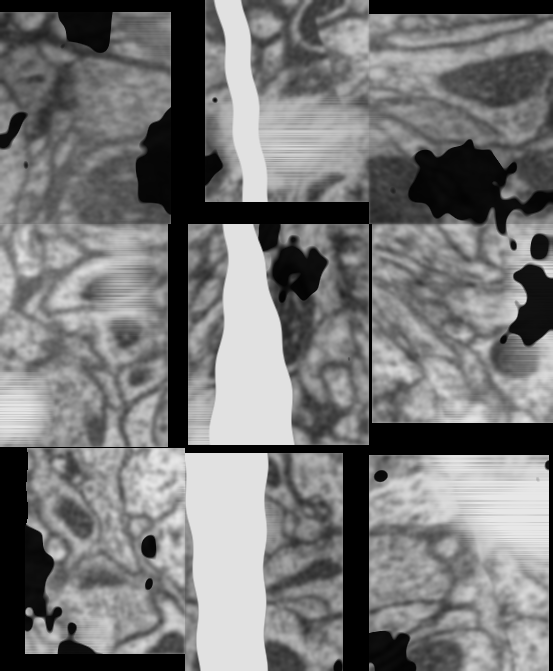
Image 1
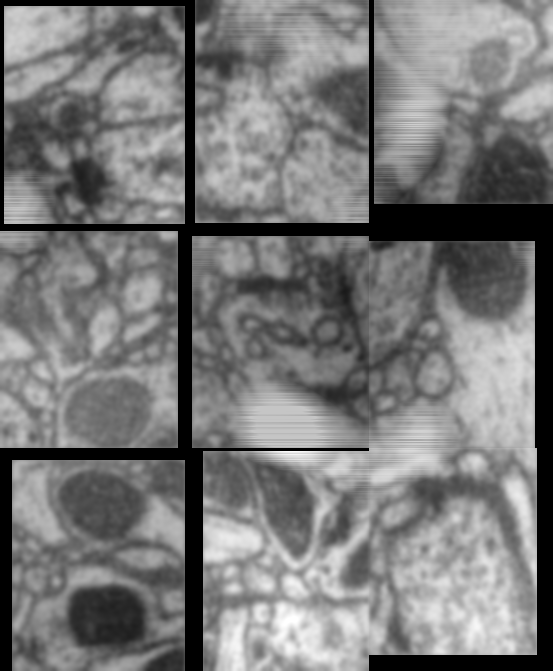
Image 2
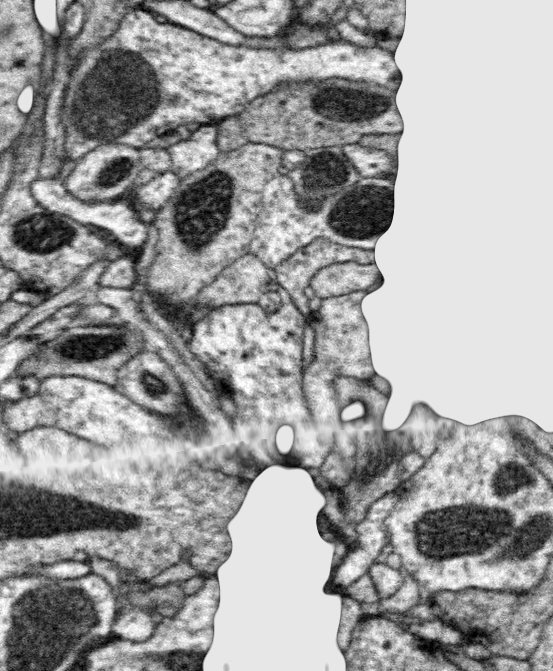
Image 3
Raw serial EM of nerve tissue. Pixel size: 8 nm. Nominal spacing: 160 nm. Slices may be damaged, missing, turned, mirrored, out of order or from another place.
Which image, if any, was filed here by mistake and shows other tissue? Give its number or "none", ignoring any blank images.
2

